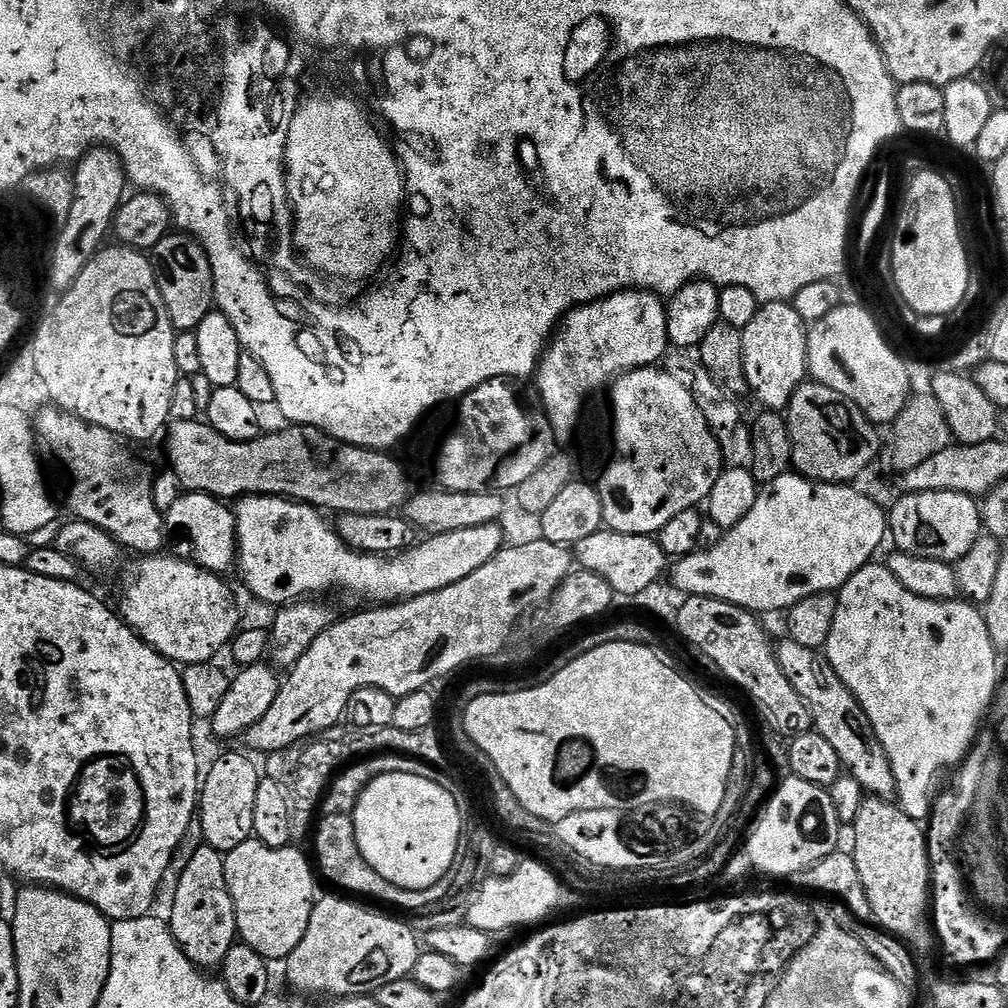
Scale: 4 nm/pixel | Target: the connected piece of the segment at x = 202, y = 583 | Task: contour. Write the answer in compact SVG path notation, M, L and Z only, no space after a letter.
M144 554L128 568L128 577L120 588L119 615L129 628L149 644L155 652L161 652L166 659L177 666L215 661L220 651L227 649L237 632L241 631L240 608L236 596L223 575L208 572L188 560L181 560L175 554Z

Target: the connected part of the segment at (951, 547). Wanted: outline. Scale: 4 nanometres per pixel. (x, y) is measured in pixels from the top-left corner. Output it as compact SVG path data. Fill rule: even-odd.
M910 492L890 508L890 540L902 552L922 558L961 560L982 534L982 508L962 492Z

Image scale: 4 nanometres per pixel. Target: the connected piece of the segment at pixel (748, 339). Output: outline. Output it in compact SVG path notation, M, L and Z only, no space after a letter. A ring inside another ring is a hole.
M791 303L761 304L758 314L750 321L750 326L743 328L742 354L744 355L744 382L745 385L764 403L768 410L787 409L794 394L805 383L808 376L808 333L809 325L798 318L798 310L792 308Z

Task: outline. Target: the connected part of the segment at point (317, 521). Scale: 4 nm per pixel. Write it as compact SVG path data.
M245 496L235 505L234 515L238 572L240 568L245 586L258 599L275 606L316 598L319 592L349 592L372 606L410 600L462 582L506 544L501 525L494 523L428 536L395 556L371 556L349 548L311 504L287 496Z

